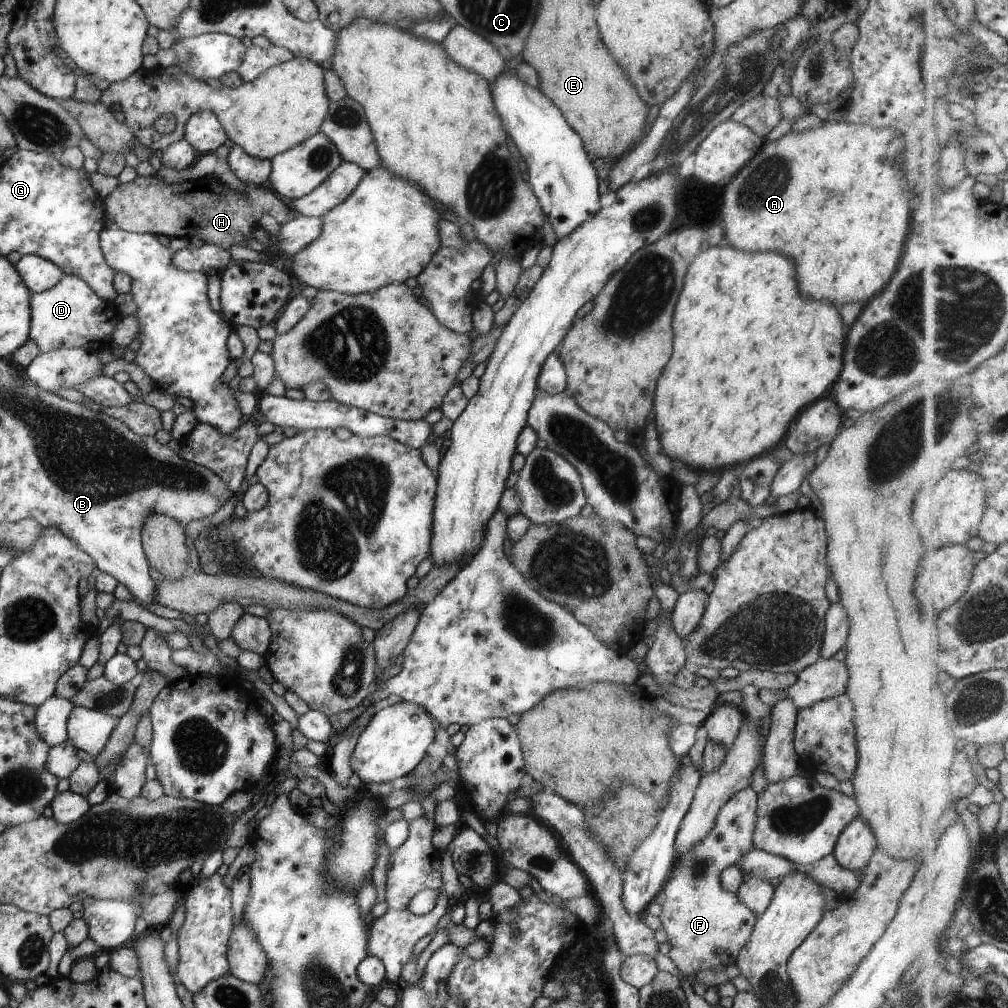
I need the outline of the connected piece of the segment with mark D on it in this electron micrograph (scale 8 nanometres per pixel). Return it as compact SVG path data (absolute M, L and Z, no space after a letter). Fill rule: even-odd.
M63 274L55 286L40 293L31 293L31 340L37 344L40 353L61 347L90 347L96 352L105 350L119 322L111 301L108 301L111 304L111 318L105 316L105 303L78 276Z

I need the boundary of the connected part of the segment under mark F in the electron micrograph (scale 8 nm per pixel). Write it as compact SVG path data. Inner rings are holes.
M750 787L739 789L721 808L713 820L713 826L707 830L703 840L699 844L693 844L687 848L687 852L675 854L671 870L663 883L663 902L661 902L661 914L659 920L661 928L665 932L668 944L667 958L687 977L694 977L701 970L719 970L723 966L735 964L739 950L751 934L757 915L753 914L745 904L739 902L734 892L727 892L719 884L719 872L735 860L745 856L751 848L751 836L755 828L756 792Z

